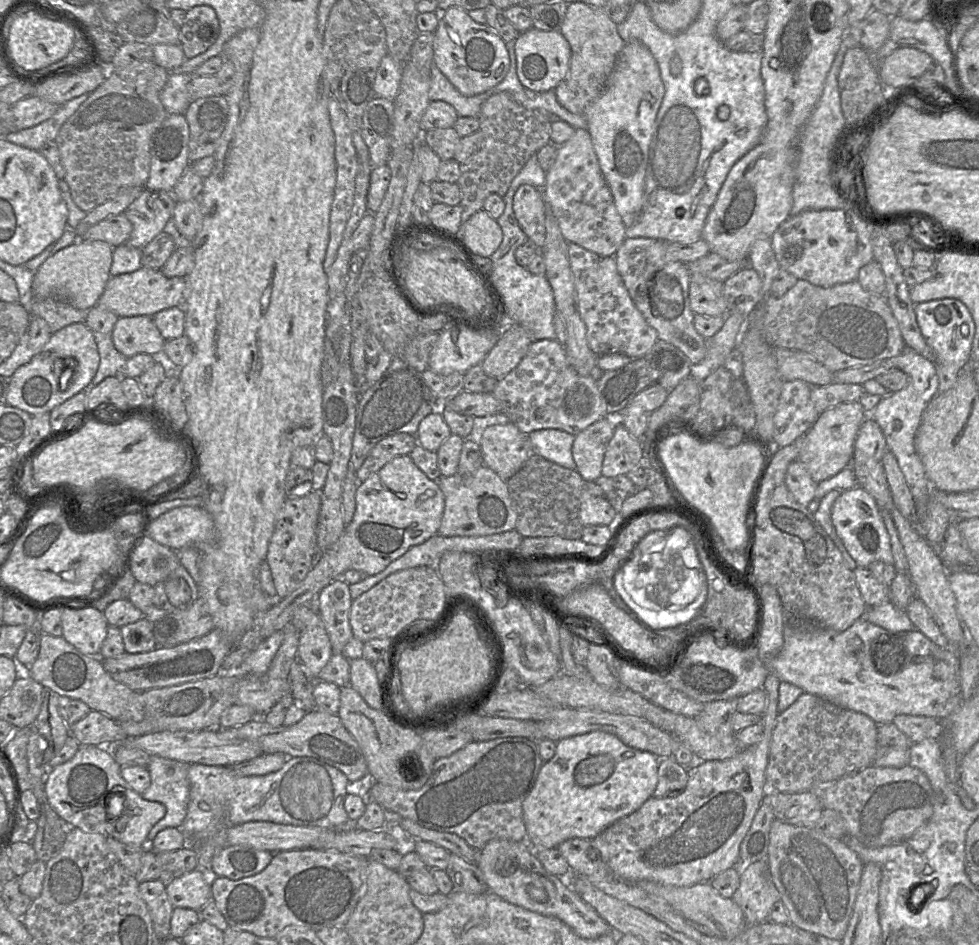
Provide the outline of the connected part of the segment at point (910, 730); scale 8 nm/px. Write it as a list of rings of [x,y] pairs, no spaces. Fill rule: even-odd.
[[[897,715],[892,723],[912,743],[921,742],[926,739],[940,739],[943,734],[941,721],[933,717]]]

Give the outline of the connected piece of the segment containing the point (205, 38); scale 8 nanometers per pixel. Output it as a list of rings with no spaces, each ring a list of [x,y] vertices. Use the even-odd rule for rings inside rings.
[[[199,5],[186,12],[185,20],[179,27],[180,47],[186,59],[191,59],[213,45],[219,35],[219,21],[215,10],[208,5]]]

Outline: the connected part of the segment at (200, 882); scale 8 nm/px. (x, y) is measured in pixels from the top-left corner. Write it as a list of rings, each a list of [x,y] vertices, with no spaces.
[[[199,869],[172,880],[166,892],[174,908],[201,910],[212,900],[210,877]]]

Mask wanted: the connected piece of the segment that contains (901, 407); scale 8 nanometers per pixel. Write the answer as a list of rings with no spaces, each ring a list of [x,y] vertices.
[[[907,346],[899,355],[887,359],[891,360],[894,367],[901,369],[909,376],[910,383],[907,387],[897,392],[888,391],[876,379],[863,383],[862,385],[866,393],[882,396],[882,400],[871,415],[868,416],[872,416],[875,419],[884,433],[887,447],[895,456],[910,488],[920,521],[927,513],[927,505],[931,498],[931,483],[924,465],[916,452],[914,439],[925,408],[938,393],[939,380],[937,369],[934,362]]]

